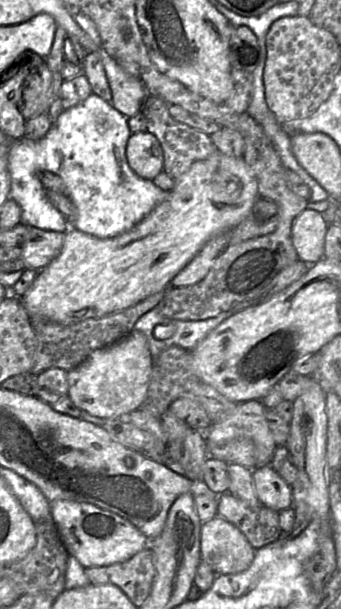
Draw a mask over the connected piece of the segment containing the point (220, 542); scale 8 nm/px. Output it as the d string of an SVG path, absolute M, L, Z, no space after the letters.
M217 515L201 524L201 561L207 563L216 575L243 572L250 566L255 550L238 528Z

